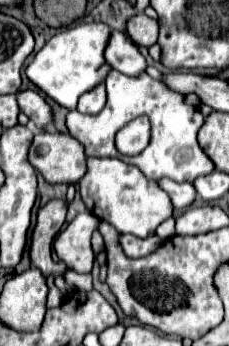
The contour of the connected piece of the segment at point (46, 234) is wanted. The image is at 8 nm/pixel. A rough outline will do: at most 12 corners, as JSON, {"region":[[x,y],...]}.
{"region":[[63,200],[37,212],[29,246],[31,266],[63,276],[51,260],[51,244],[65,222]]}

